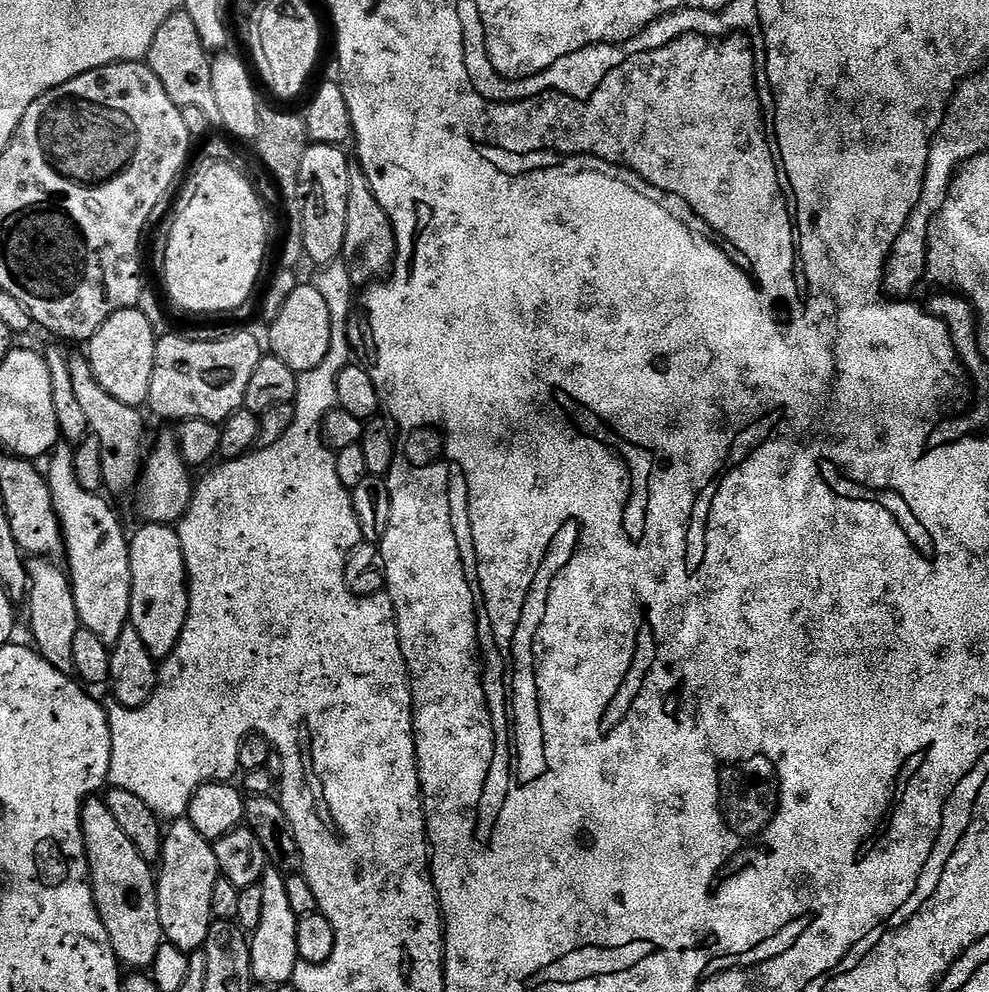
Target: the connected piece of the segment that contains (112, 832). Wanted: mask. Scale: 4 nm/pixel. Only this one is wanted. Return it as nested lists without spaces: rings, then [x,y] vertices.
[[[92,798],[84,806],[84,849],[92,881],[92,897],[106,926],[110,946],[117,960],[128,970],[151,969],[160,945],[165,943],[162,922],[158,918],[154,868],[138,854],[134,842],[126,838],[114,814],[103,799]]]

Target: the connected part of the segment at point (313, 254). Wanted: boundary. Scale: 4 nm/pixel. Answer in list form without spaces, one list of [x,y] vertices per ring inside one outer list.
[[[309,143],[306,154],[302,154],[300,175],[306,193],[302,200],[304,256],[312,259],[316,266],[339,261],[345,251],[346,202],[350,198],[350,170],[353,165],[344,151],[339,144]]]

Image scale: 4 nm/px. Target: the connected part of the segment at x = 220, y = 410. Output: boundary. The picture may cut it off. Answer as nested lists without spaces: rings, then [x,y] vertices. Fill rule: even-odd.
[[[248,332],[208,341],[184,336],[169,334],[157,339],[147,407],[164,420],[223,422],[244,408],[246,386],[262,355],[260,344]]]

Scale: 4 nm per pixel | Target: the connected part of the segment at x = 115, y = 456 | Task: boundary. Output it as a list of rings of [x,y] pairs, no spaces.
[[[73,355],[68,365],[70,378],[74,381],[74,395],[86,414],[91,435],[98,437],[101,442],[104,488],[112,492],[130,491],[131,493],[137,487],[146,459],[143,411],[140,408],[126,406],[126,402],[118,402],[118,398],[106,394],[106,390],[102,390],[98,378],[94,376],[87,355]]]

